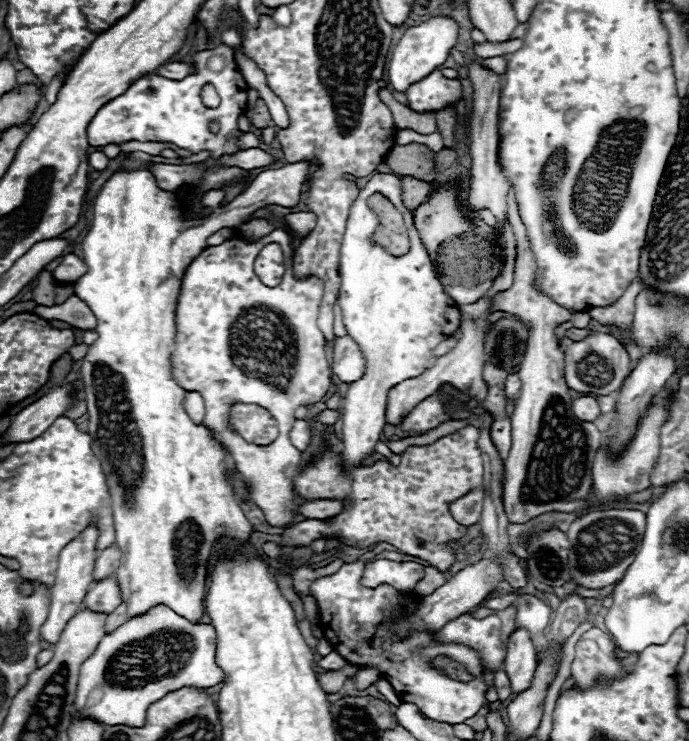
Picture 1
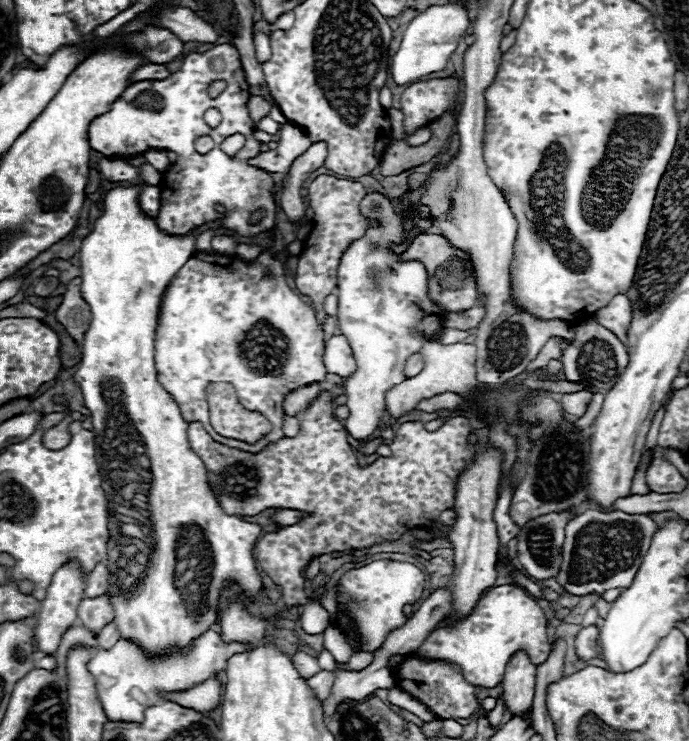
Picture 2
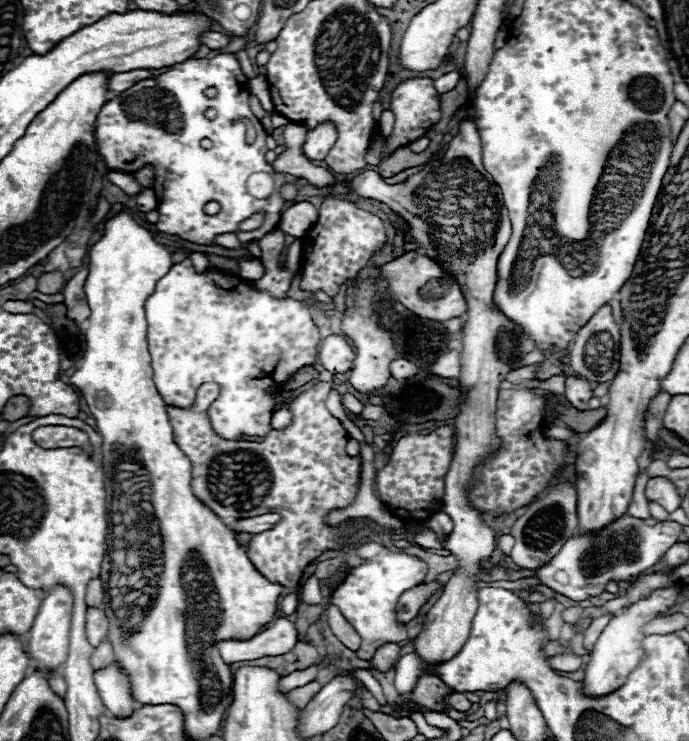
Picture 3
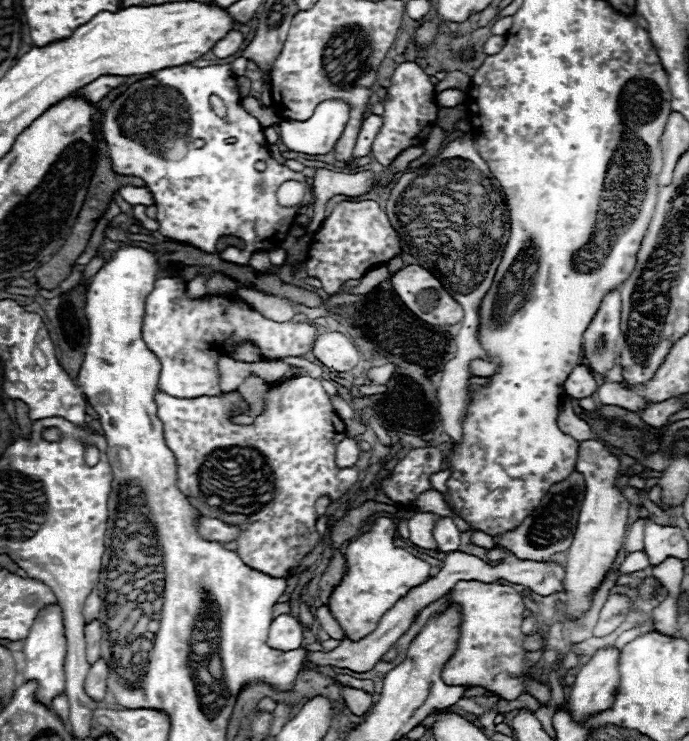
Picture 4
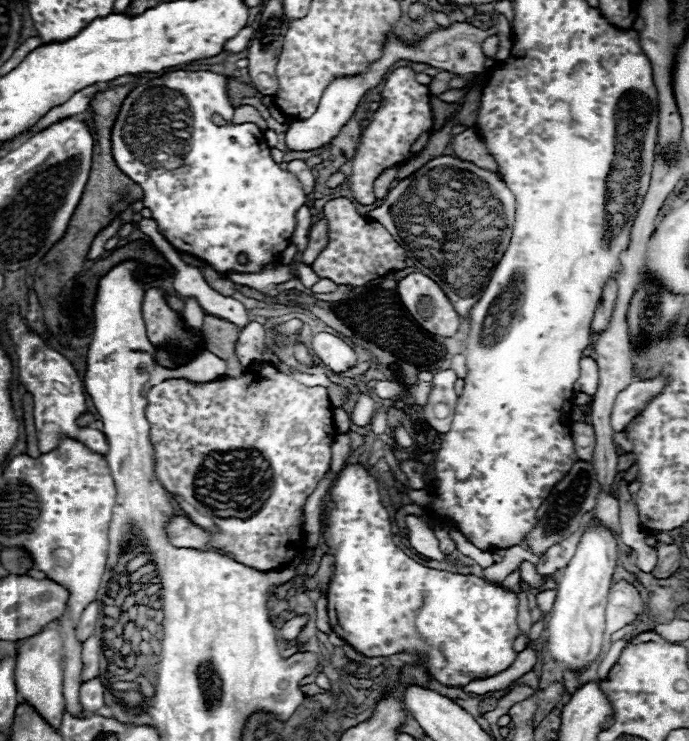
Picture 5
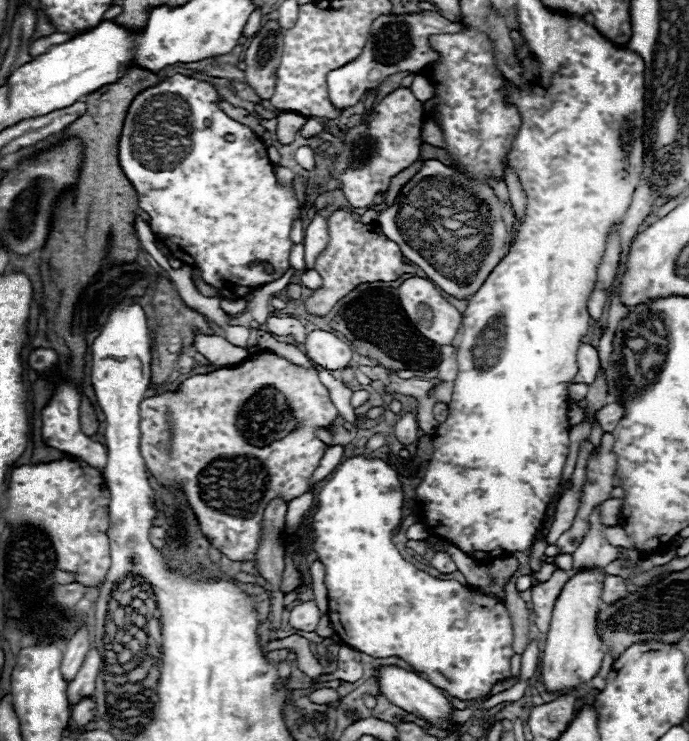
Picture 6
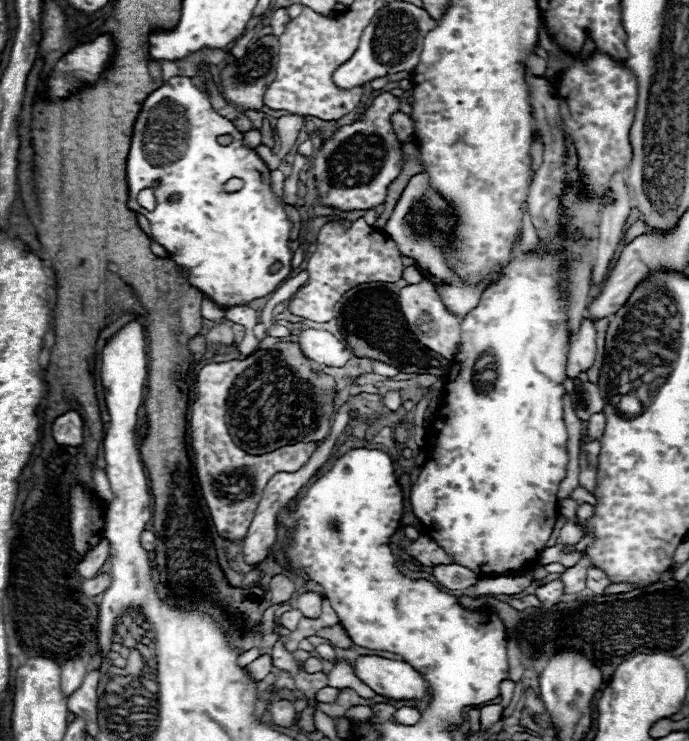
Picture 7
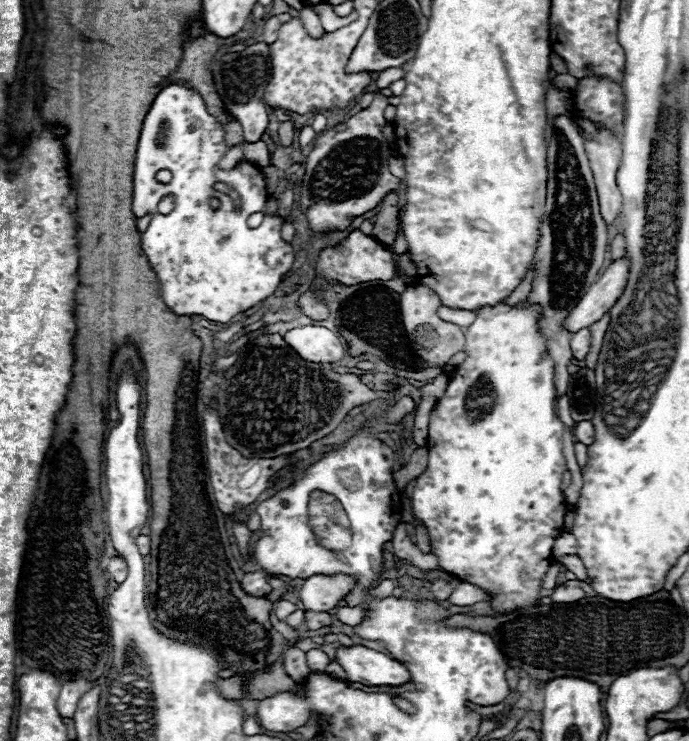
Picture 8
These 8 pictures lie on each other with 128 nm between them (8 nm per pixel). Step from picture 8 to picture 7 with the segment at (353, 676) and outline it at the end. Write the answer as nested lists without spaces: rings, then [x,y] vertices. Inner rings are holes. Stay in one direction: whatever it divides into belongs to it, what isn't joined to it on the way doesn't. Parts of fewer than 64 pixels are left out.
[[[360,656],[356,660],[356,676],[376,694],[394,700],[424,700],[428,682],[406,662],[380,656]]]

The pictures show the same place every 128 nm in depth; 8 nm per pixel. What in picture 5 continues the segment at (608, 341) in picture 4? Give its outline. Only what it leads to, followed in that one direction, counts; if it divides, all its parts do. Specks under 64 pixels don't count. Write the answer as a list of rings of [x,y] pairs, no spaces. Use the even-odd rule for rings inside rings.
[[[608,280],[608,284],[604,286],[600,304],[596,308],[594,320],[592,320],[592,332],[594,334],[602,334],[604,330],[608,330],[610,320],[612,320],[612,312],[614,312],[614,306],[616,306],[616,296],[618,296],[616,280]]]

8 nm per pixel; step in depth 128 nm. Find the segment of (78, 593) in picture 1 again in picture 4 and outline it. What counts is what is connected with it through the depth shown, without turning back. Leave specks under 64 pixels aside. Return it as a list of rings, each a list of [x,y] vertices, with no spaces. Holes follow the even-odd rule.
[[[58,604],[44,606],[38,612],[38,618],[34,620],[28,638],[24,640],[24,670],[22,676],[26,680],[38,682],[38,694],[36,698],[50,706],[50,700],[56,694],[64,692],[64,658],[66,658],[66,634],[64,634],[64,622],[62,622],[62,610]]]

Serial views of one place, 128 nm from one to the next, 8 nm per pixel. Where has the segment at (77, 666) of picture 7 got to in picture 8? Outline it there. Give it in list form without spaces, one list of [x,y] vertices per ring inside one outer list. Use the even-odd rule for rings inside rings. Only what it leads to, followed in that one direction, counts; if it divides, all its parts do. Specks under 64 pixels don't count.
[[[68,680],[62,684],[60,688],[60,696],[58,696],[58,712],[62,714],[62,718],[70,718],[76,710],[78,698],[80,698],[80,690],[78,690],[78,682],[76,680]]]

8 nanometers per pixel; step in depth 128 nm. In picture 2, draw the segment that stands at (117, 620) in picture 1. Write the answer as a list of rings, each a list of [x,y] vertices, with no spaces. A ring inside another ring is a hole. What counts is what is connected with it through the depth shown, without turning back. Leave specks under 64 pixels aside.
[[[112,620],[110,624],[106,624],[100,630],[100,634],[98,634],[98,646],[100,648],[110,648],[110,646],[114,646],[118,642],[118,638],[120,638],[120,634],[118,634],[118,628],[116,628],[116,624]]]

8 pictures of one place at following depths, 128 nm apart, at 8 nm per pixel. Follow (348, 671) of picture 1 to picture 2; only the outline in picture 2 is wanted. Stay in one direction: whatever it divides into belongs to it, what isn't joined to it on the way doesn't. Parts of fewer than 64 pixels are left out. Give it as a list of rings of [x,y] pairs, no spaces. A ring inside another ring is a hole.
[[[354,652],[354,654],[352,654],[352,658],[350,658],[346,664],[338,664],[336,668],[356,672],[356,670],[366,668],[370,662],[372,662],[372,654],[370,654],[370,652]],[[320,670],[318,674],[310,676],[308,678],[308,686],[314,690],[314,694],[320,698],[320,700],[326,700],[330,696],[330,690],[334,686],[334,680],[336,680],[336,674],[334,672],[328,672],[328,670]]]

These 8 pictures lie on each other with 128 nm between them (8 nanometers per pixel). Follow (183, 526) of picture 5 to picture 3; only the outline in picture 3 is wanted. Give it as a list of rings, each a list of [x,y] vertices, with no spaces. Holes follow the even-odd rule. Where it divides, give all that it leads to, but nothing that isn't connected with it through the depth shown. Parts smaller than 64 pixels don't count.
[[[262,514],[262,516],[254,516],[254,518],[246,518],[240,522],[232,522],[230,528],[236,532],[250,532],[250,534],[258,534],[264,530],[274,528],[280,522],[278,514]]]

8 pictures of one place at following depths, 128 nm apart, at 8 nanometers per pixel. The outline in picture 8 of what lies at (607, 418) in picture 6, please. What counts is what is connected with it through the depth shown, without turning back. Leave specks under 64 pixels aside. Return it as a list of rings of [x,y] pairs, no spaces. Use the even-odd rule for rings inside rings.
[[[590,420],[586,422],[578,422],[574,428],[574,438],[586,446],[590,446],[594,442],[594,426]]]

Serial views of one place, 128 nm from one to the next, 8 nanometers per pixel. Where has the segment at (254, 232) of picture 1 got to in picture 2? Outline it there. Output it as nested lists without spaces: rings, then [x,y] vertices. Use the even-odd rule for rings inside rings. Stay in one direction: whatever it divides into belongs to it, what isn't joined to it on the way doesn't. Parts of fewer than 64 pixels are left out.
[[[240,242],[236,248],[236,254],[242,256],[244,260],[254,260],[258,254],[262,252],[260,244],[252,244],[252,242]]]

